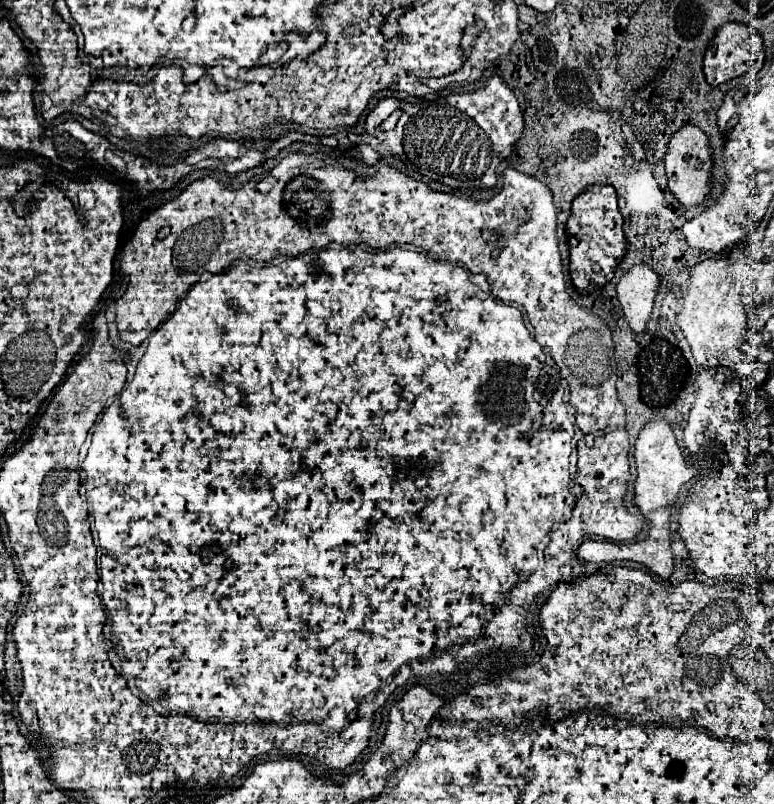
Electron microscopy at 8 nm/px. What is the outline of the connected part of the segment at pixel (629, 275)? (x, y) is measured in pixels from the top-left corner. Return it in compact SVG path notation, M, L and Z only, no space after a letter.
M643 262L633 264L617 284L617 296L625 314L625 320L633 332L645 332L645 324L653 310L653 298L659 288L657 274Z

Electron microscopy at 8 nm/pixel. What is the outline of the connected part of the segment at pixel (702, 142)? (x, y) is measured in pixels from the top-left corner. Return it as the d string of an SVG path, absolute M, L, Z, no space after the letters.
M691 124L679 128L667 144L663 162L669 180L669 190L677 196L677 200L681 200L681 204L685 204L687 208L701 204L709 194L709 174L711 174L711 148L707 136L697 126Z

